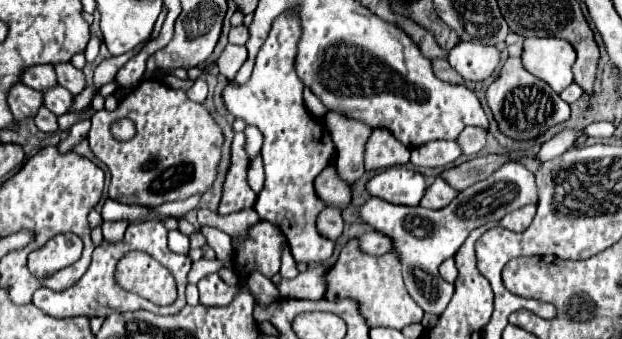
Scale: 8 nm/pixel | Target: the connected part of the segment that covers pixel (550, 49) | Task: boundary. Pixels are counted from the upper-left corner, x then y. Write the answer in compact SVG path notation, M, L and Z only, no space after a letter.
M527 38L521 60L527 72L547 82L557 94L573 82L571 66L575 62L575 50L567 40Z

